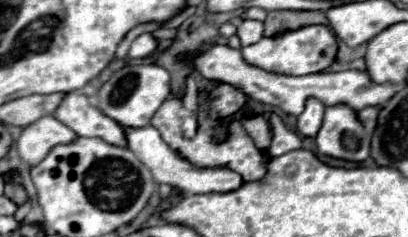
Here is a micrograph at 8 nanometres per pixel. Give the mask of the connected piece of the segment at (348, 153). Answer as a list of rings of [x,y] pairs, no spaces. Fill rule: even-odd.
[[[346,105],[326,109],[324,123],[316,135],[322,155],[344,161],[366,161],[370,155],[370,135],[360,125],[356,111]]]

